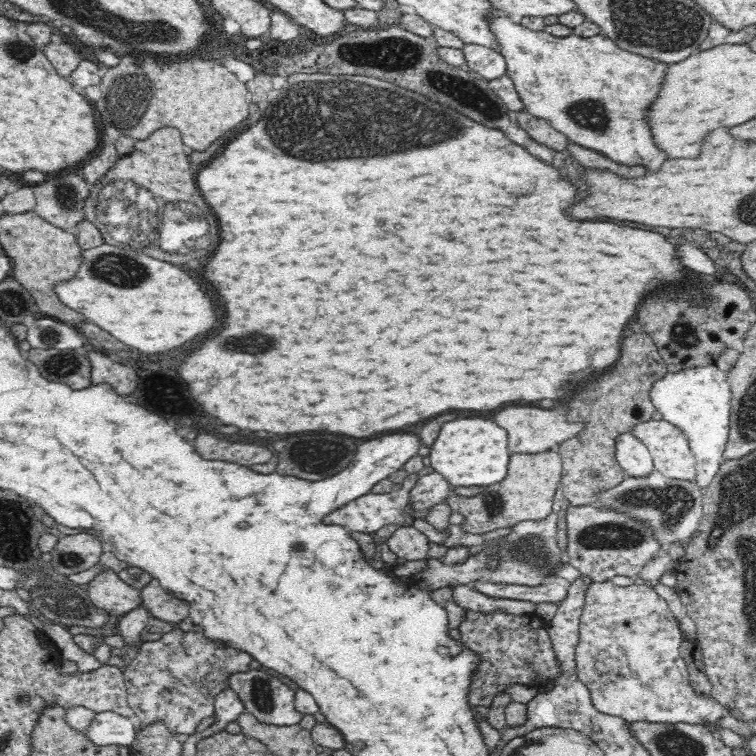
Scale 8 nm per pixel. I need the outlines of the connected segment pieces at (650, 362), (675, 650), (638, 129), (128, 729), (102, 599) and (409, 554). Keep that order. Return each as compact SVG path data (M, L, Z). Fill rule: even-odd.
M646 332L632 334L624 338L622 356L616 362L616 368L612 368L608 376L600 376L600 380L588 384L580 396L572 396L572 400L568 400L568 420L586 424L576 438L560 443L558 448L563 468L563 494L570 505L596 504L602 492L610 491L626 478L615 455L618 438L632 433L637 424L652 418L656 409L651 400L651 388L666 373L668 368L652 338Z
M612 581L593 582L586 590L586 598L584 610L581 614L579 622L579 644L575 649L575 664L577 678L587 686L591 692L592 702L595 707L603 712L605 715L619 716L628 722L632 721L648 721L651 723L668 723L674 724L682 721L687 721L690 724L715 724L723 716L728 716L729 711L725 710L720 703L716 702L713 697L706 697L706 695L694 695L692 686L689 684L689 675L686 668L684 658L679 652L682 640L682 632L679 624L670 609L667 600L660 596L654 587L642 585L617 586Z
M504 14L492 20L492 29L499 40L499 52L507 62L507 75L520 93L525 109L536 118L547 120L571 141L590 151L608 156L616 164L644 166L648 172L658 172L668 160L664 150L658 150L652 138L646 116L652 102L658 98L666 78L668 64L626 52L604 34L591 37L578 35L560 38L544 31L532 31L512 22Z
M112 711L97 713L86 733L92 742L100 746L129 747L137 739L137 730L130 717Z
M103 570L87 585L92 604L116 618L134 612L141 605L141 591L126 584L113 570Z
M412 524L398 527L386 543L389 549L406 561L423 563L430 548L429 538Z

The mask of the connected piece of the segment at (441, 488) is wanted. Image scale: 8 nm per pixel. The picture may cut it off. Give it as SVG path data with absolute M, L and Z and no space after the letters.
M436 471L419 477L409 491L411 506L416 510L428 510L444 503L444 498L452 493L452 486Z

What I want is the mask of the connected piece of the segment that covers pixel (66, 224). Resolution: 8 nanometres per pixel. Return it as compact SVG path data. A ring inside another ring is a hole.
M76 170L76 172L78 174L68 172L68 176L55 176L54 178L48 176L43 183L32 187L36 198L34 211L50 224L69 232L75 232L79 224L86 220L84 206L91 191L91 187L83 180L79 171Z

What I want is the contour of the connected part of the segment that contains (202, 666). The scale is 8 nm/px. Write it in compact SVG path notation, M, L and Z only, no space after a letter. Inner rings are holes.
M198 625L189 632L177 628L166 632L156 642L144 642L134 659L124 666L128 704L134 709L142 725L151 726L152 723L160 722L164 723L171 733L194 734L198 723L212 716L215 711L215 696L231 689L232 676L250 672L255 667L254 664L253 658L246 656L244 652L232 652L232 648L218 647L205 637L205 631Z

